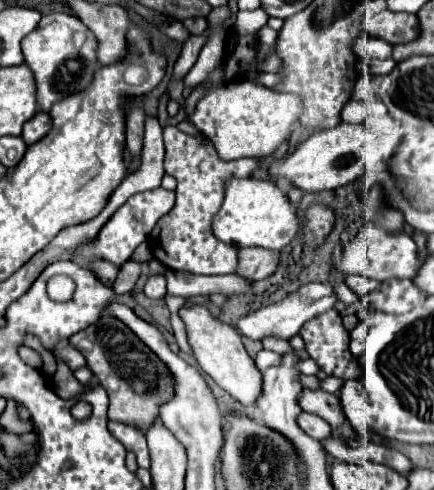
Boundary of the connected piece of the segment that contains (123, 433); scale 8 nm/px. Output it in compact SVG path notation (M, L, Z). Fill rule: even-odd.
M108 422L108 430L116 440L120 440L126 446L126 450L132 450L136 454L140 468L150 468L150 456L148 448L146 448L146 438L144 438L144 434L140 430L136 430L134 426L122 424L122 422Z

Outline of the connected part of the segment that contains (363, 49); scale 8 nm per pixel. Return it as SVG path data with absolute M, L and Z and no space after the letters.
M360 36L356 38L352 50L364 60L370 60L370 58L390 58L392 56L392 44L388 42L382 42L374 36Z

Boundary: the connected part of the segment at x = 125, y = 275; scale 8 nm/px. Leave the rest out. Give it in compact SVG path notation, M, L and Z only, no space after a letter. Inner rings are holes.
M128 260L128 262L122 266L122 270L120 270L120 274L118 274L116 282L114 282L114 290L116 290L116 292L124 292L124 294L130 292L130 290L134 288L134 282L138 280L140 272L142 272L142 262Z

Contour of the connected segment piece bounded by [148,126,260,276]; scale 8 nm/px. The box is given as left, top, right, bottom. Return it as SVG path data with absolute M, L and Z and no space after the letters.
M175 126L163 128L165 146L164 170L176 178L176 204L174 208L158 220L152 230L152 240L148 246L156 260L160 260L170 270L190 272L190 274L234 274L238 268L238 250L232 244L222 244L212 232L212 220L224 200L224 188L234 178L250 178L260 166L258 158L240 158L232 162L220 160L210 138L184 134Z

